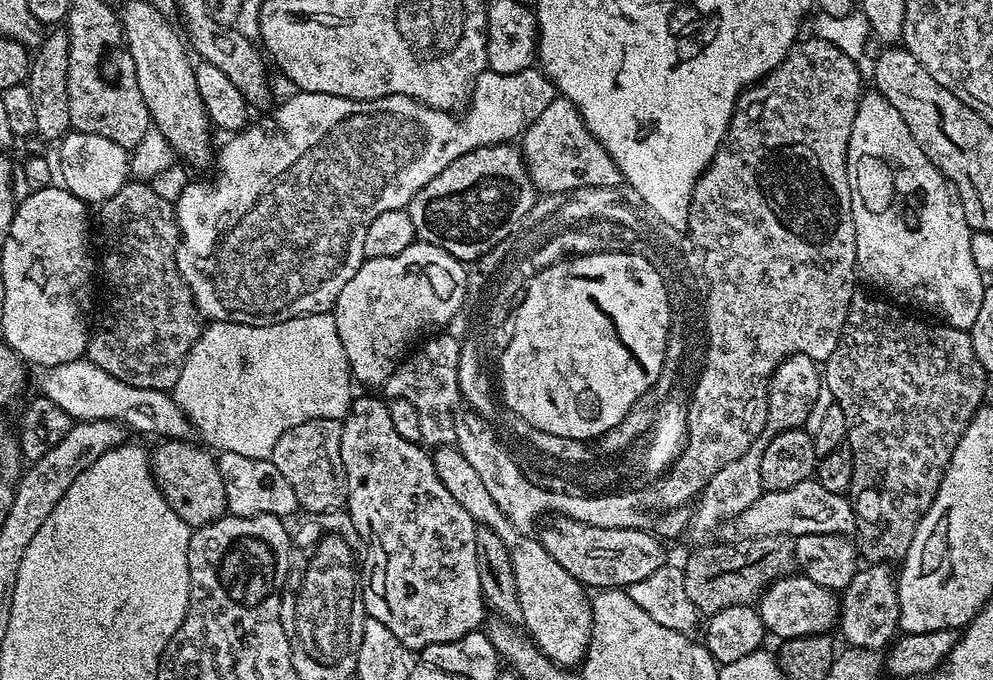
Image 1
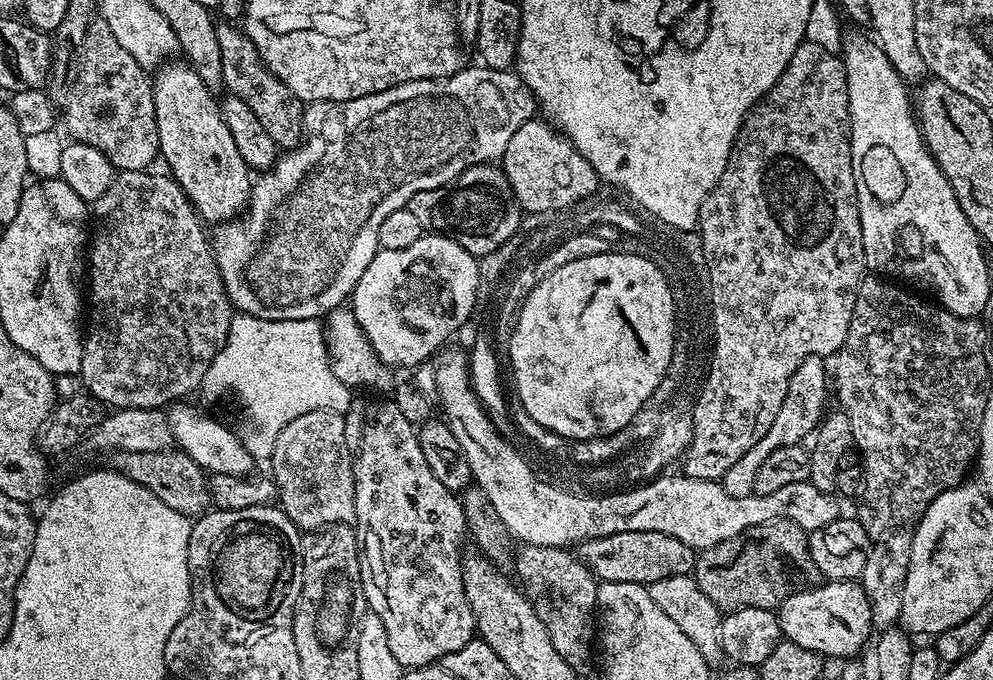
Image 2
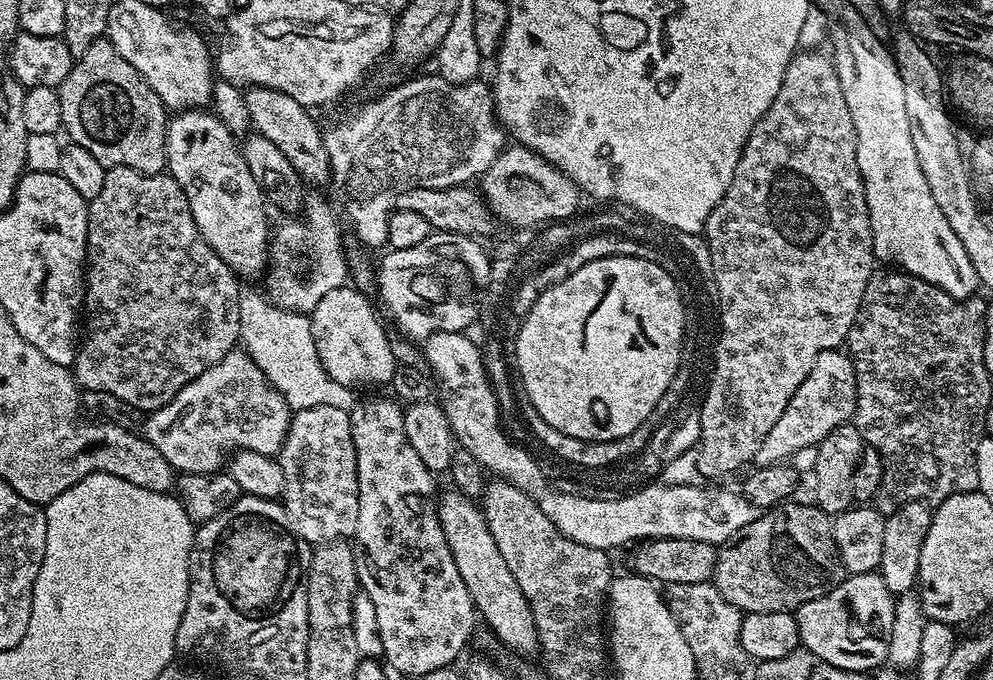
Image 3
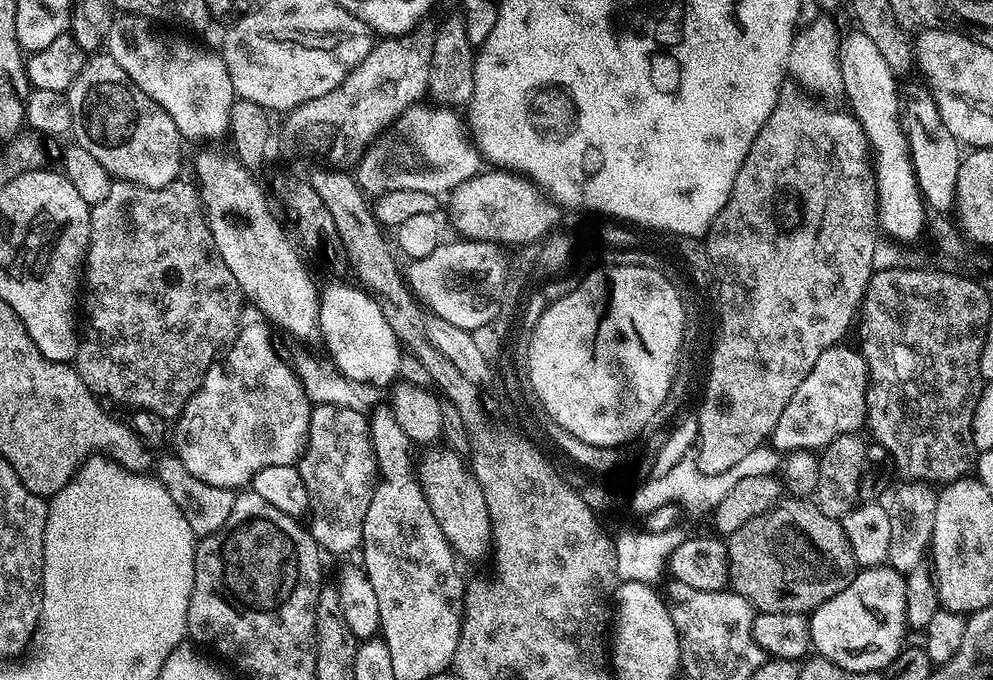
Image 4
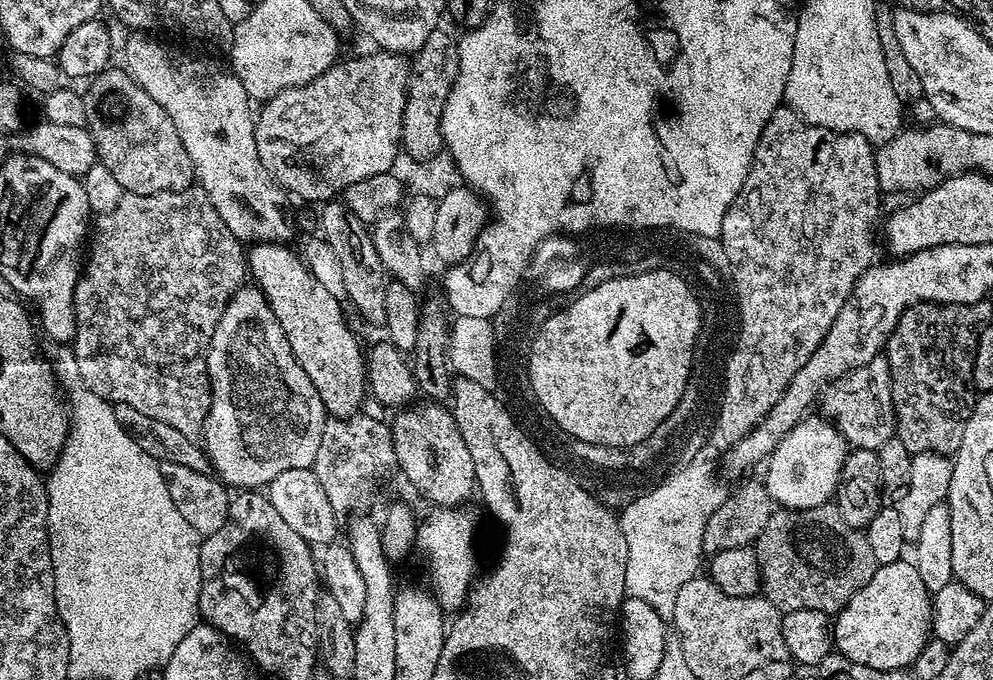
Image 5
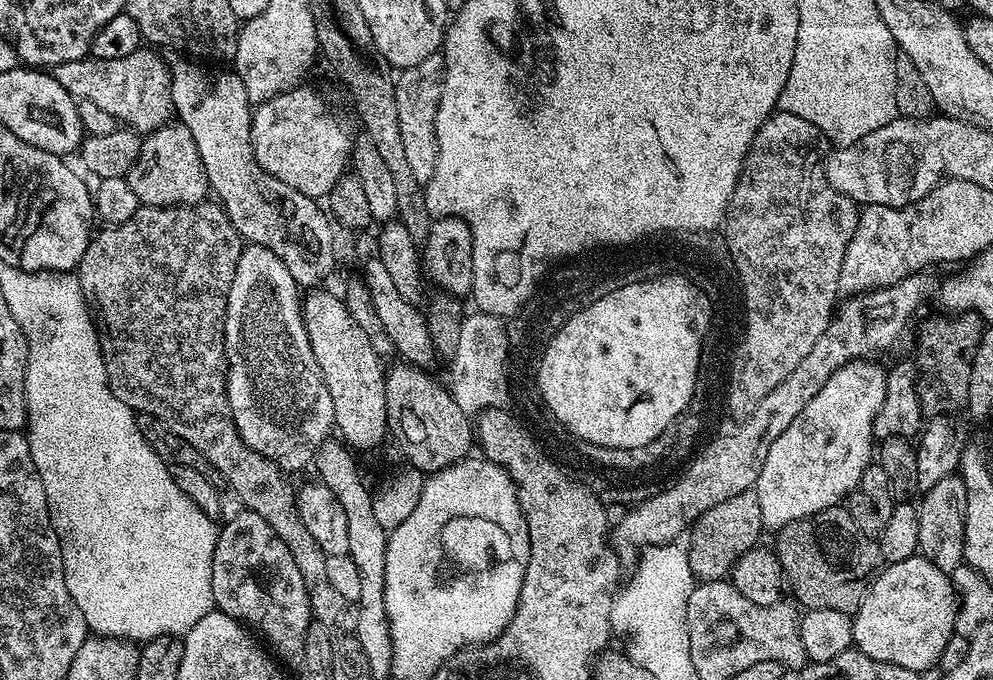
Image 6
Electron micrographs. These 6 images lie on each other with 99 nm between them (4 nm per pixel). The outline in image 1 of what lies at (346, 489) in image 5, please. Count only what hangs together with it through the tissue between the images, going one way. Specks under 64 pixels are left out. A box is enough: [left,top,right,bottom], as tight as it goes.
[270,418,348,513]

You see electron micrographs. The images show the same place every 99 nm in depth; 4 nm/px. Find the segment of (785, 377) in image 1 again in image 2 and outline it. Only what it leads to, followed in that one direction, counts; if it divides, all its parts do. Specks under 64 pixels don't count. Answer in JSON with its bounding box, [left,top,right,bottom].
[722,356,830,498]

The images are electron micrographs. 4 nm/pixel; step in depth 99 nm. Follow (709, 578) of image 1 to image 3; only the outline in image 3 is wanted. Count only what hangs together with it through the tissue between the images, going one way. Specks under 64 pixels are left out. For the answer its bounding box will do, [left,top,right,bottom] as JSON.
[711,502,846,613]

